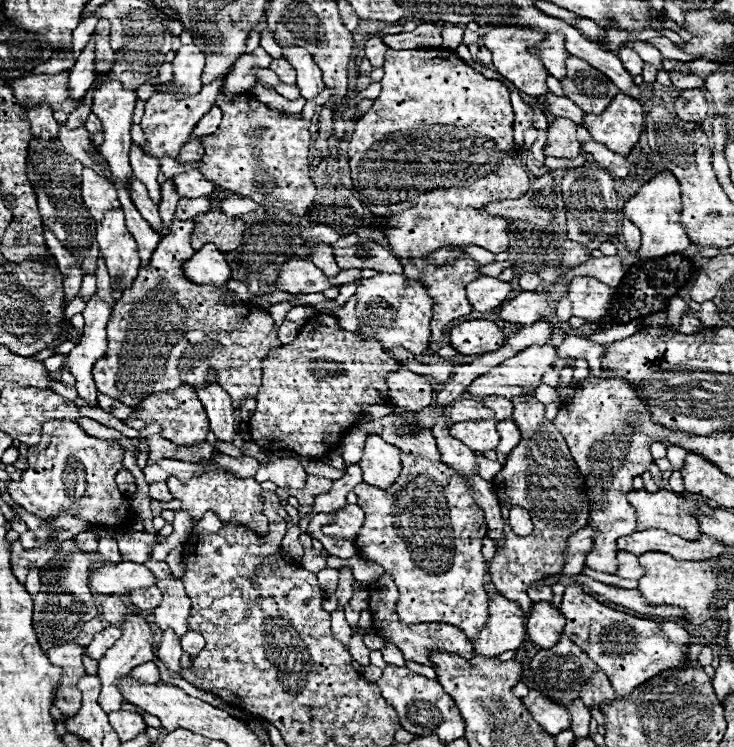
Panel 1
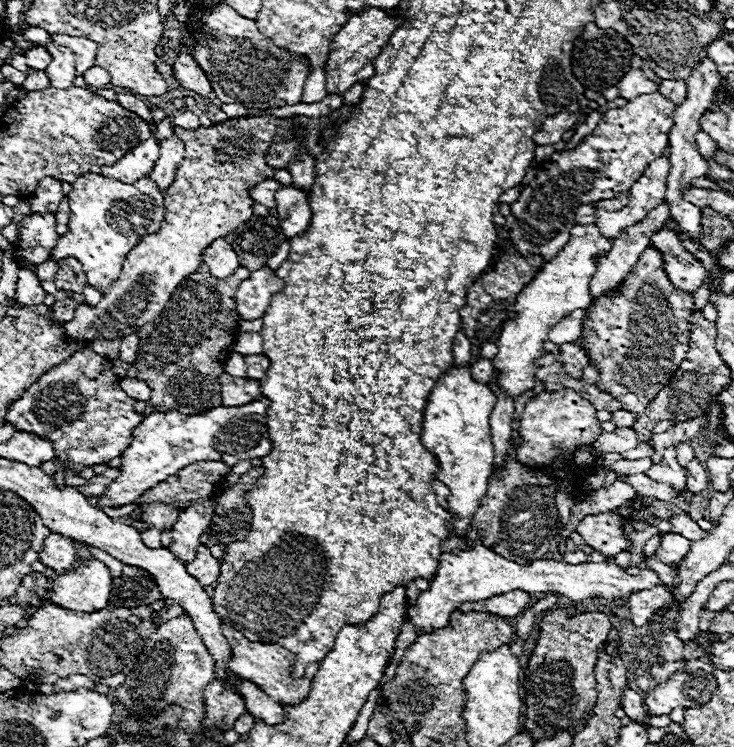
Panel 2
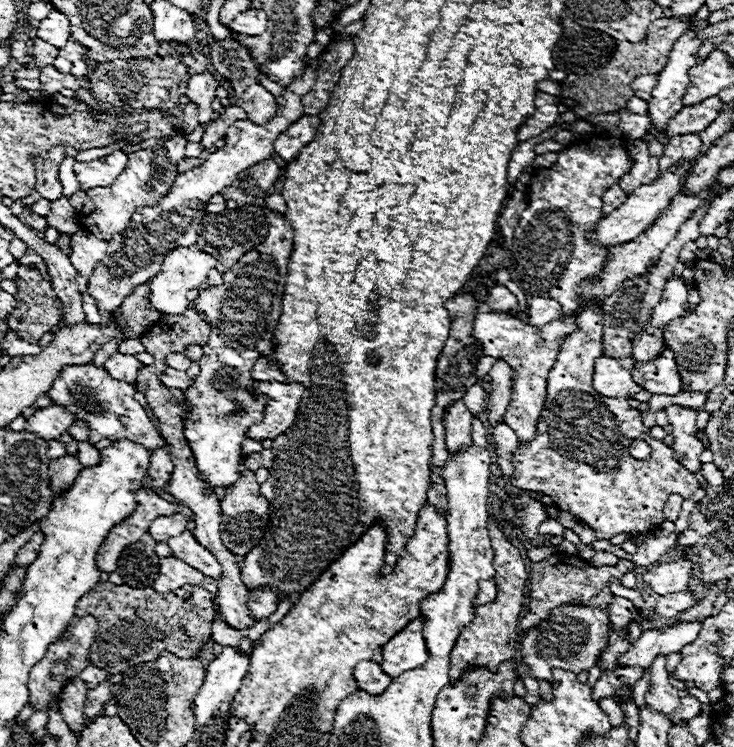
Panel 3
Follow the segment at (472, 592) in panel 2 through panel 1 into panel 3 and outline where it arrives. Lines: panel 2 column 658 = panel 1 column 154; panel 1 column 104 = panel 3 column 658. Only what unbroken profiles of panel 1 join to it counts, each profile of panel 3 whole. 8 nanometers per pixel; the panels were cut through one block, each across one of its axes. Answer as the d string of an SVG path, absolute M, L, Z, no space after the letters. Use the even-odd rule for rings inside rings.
M690 560L658 564L642 574L642 582L650 584L650 588L660 596L684 592L692 578L692 566L694 564Z

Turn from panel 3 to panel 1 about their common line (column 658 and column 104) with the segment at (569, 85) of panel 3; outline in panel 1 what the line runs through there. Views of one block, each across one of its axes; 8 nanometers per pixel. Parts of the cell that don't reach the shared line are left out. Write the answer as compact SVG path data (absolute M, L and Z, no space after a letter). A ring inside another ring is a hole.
M100 20L96 24L94 40L96 40L96 72L110 72L114 64L114 50L110 48L110 22Z

